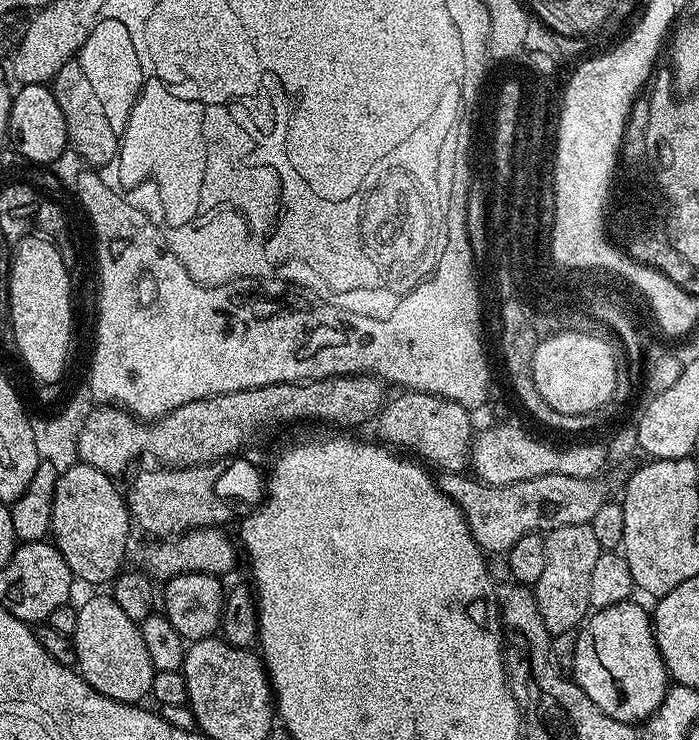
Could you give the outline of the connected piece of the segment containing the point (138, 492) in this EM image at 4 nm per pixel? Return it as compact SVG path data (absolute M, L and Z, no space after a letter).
M229 459L194 467L151 466L140 471L126 490L131 519L156 540L169 540L202 527L219 527L232 516L233 505L217 494L214 479L228 465Z

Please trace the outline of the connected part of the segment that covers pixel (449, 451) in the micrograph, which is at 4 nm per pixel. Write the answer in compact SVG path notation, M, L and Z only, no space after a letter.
M403 391L398 397L387 401L384 408L381 409L376 423L380 426L380 437L387 445L399 448L402 446L405 451L414 453L421 461L428 463L431 467L436 466L439 471L459 472L461 473L468 464L472 439L472 422L469 409L464 408L460 403L453 400L442 399L441 396L430 395L428 392L409 392Z

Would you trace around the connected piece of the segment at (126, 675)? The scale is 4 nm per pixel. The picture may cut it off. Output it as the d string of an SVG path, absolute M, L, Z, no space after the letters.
M108 594L90 597L76 608L76 613L78 626L71 637L80 675L94 691L101 692L106 698L114 698L123 704L140 704L143 696L151 693L157 671L150 662L146 642L142 642L139 623L131 620Z

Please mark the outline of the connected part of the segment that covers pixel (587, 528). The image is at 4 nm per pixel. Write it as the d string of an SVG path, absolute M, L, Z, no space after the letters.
M591 524L562 526L547 533L544 545L546 566L542 569L542 578L538 578L534 586L542 622L546 622L549 632L553 634L579 629L592 608L590 577L602 551L598 538L594 538Z

